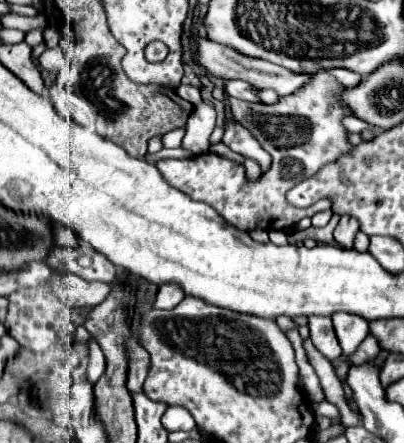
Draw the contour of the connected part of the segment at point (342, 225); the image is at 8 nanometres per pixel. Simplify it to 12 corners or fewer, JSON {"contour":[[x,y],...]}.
{"contour":[[341,216],[335,240],[343,248],[353,248],[359,232],[357,218]]}

